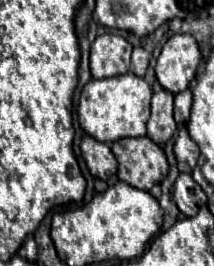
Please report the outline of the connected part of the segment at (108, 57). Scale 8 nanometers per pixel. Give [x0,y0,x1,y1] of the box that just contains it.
[91,34,131,78]

